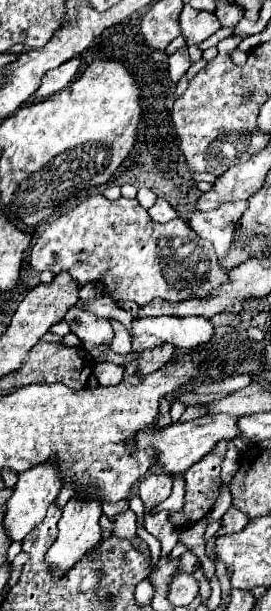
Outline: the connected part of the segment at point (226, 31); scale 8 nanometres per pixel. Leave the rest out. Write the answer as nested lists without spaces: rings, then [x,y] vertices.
[[[220,28],[218,32],[214,32],[206,42],[200,42],[198,44],[198,48],[200,50],[206,50],[206,48],[210,48],[210,46],[216,46],[220,40],[224,40],[224,38],[228,38],[232,34],[232,28]]]

